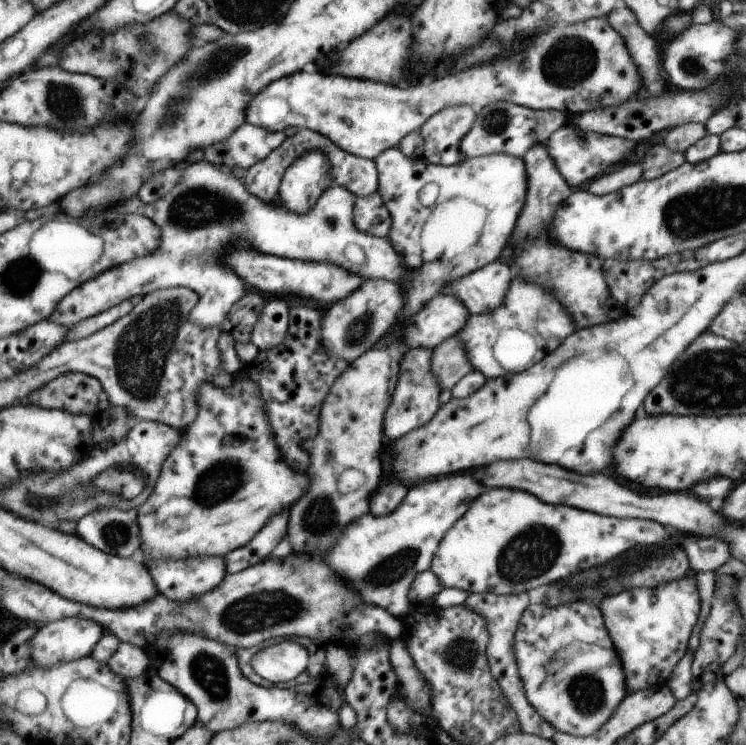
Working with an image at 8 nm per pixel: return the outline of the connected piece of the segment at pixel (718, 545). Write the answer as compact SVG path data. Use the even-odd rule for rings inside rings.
M692 538L686 540L684 552L696 573L714 572L730 558L730 546L720 538Z

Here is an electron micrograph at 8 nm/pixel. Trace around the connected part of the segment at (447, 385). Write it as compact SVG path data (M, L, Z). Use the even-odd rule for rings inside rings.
M458 335L443 340L434 348L431 371L439 380L442 391L450 390L472 370L465 346Z

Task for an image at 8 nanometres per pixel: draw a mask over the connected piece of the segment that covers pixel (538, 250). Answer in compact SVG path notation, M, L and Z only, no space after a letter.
M537 144L523 156L523 161L527 166L526 200L509 239L509 246L513 247L511 267L515 275L526 281L534 280L533 284L541 285L543 289L550 288L554 296L558 296L558 300L562 300L562 304L570 308L570 316L574 316L574 324L578 324L578 328L590 328L594 324L620 318L612 316L620 312L620 304L612 300L608 292L608 286L602 278L600 260L592 254L570 252L558 243L550 244L550 234L546 232L546 226L573 190L569 181L558 170L548 144Z

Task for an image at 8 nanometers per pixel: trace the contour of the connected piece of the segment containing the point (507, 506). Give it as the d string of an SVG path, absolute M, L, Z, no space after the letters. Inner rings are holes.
M488 490L465 512L466 520L457 520L458 528L450 528L434 555L431 571L445 588L462 589L469 593L519 595L532 588L562 582L577 572L612 561L638 545L664 544L673 534L665 525L650 519L619 519L570 507L553 505L528 492Z

